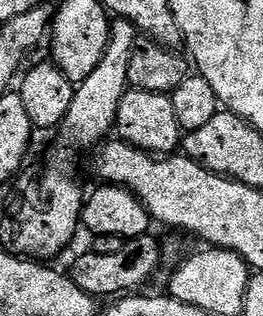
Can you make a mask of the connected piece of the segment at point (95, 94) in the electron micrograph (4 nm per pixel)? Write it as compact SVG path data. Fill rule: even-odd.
M117 18L109 25L109 41L105 47L103 58L99 58L99 66L95 66L95 70L91 70L91 74L87 74L85 80L80 81L73 89L73 97L71 98L71 110L67 110L67 118L65 123L59 129L61 135L61 144L67 151L73 152L76 148L96 149L98 145L106 139L108 132L112 133L117 126L117 115L119 114L119 102L123 98L123 94L129 88L129 79L127 78L127 66L131 66L131 50L135 50L139 33L137 28L131 22Z

